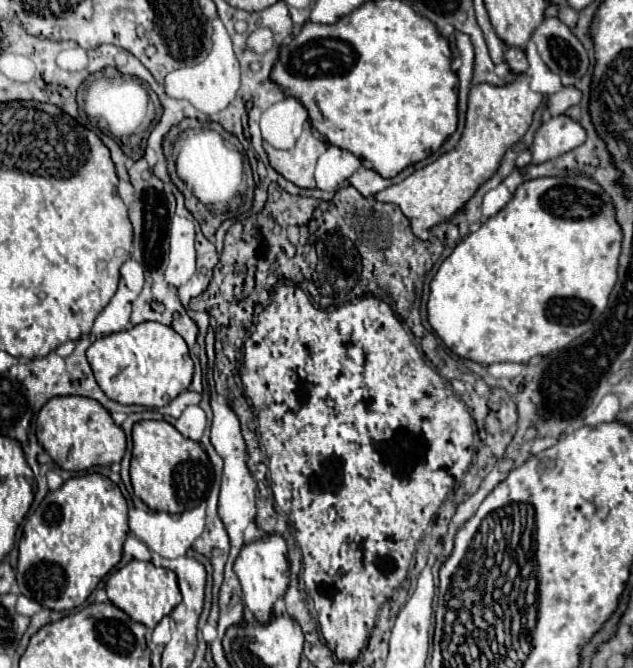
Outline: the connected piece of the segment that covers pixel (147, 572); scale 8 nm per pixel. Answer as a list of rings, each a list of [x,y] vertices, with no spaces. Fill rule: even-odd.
[[[132,560],[126,566],[112,572],[106,582],[106,594],[114,606],[118,606],[132,620],[136,620],[148,628],[154,628],[182,600],[180,590],[178,590],[178,580],[172,570],[156,568],[152,562],[140,562],[140,560]]]

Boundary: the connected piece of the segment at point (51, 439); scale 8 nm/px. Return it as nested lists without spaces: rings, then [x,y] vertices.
[[[60,396],[48,400],[36,420],[36,436],[50,458],[70,472],[88,470],[92,466],[110,466],[120,462],[126,452],[126,436],[120,426],[116,426],[108,410],[86,396]]]

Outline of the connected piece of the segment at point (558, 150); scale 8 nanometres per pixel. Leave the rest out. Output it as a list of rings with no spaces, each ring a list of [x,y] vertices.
[[[556,116],[550,122],[542,124],[530,146],[532,164],[542,164],[578,148],[586,140],[584,128],[568,116]]]

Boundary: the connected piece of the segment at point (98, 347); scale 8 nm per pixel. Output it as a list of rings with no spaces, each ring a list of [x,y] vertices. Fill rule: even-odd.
[[[142,322],[130,330],[102,336],[86,350],[96,382],[110,400],[146,408],[164,407],[190,386],[194,364],[186,354],[188,346],[180,334],[160,322]]]

